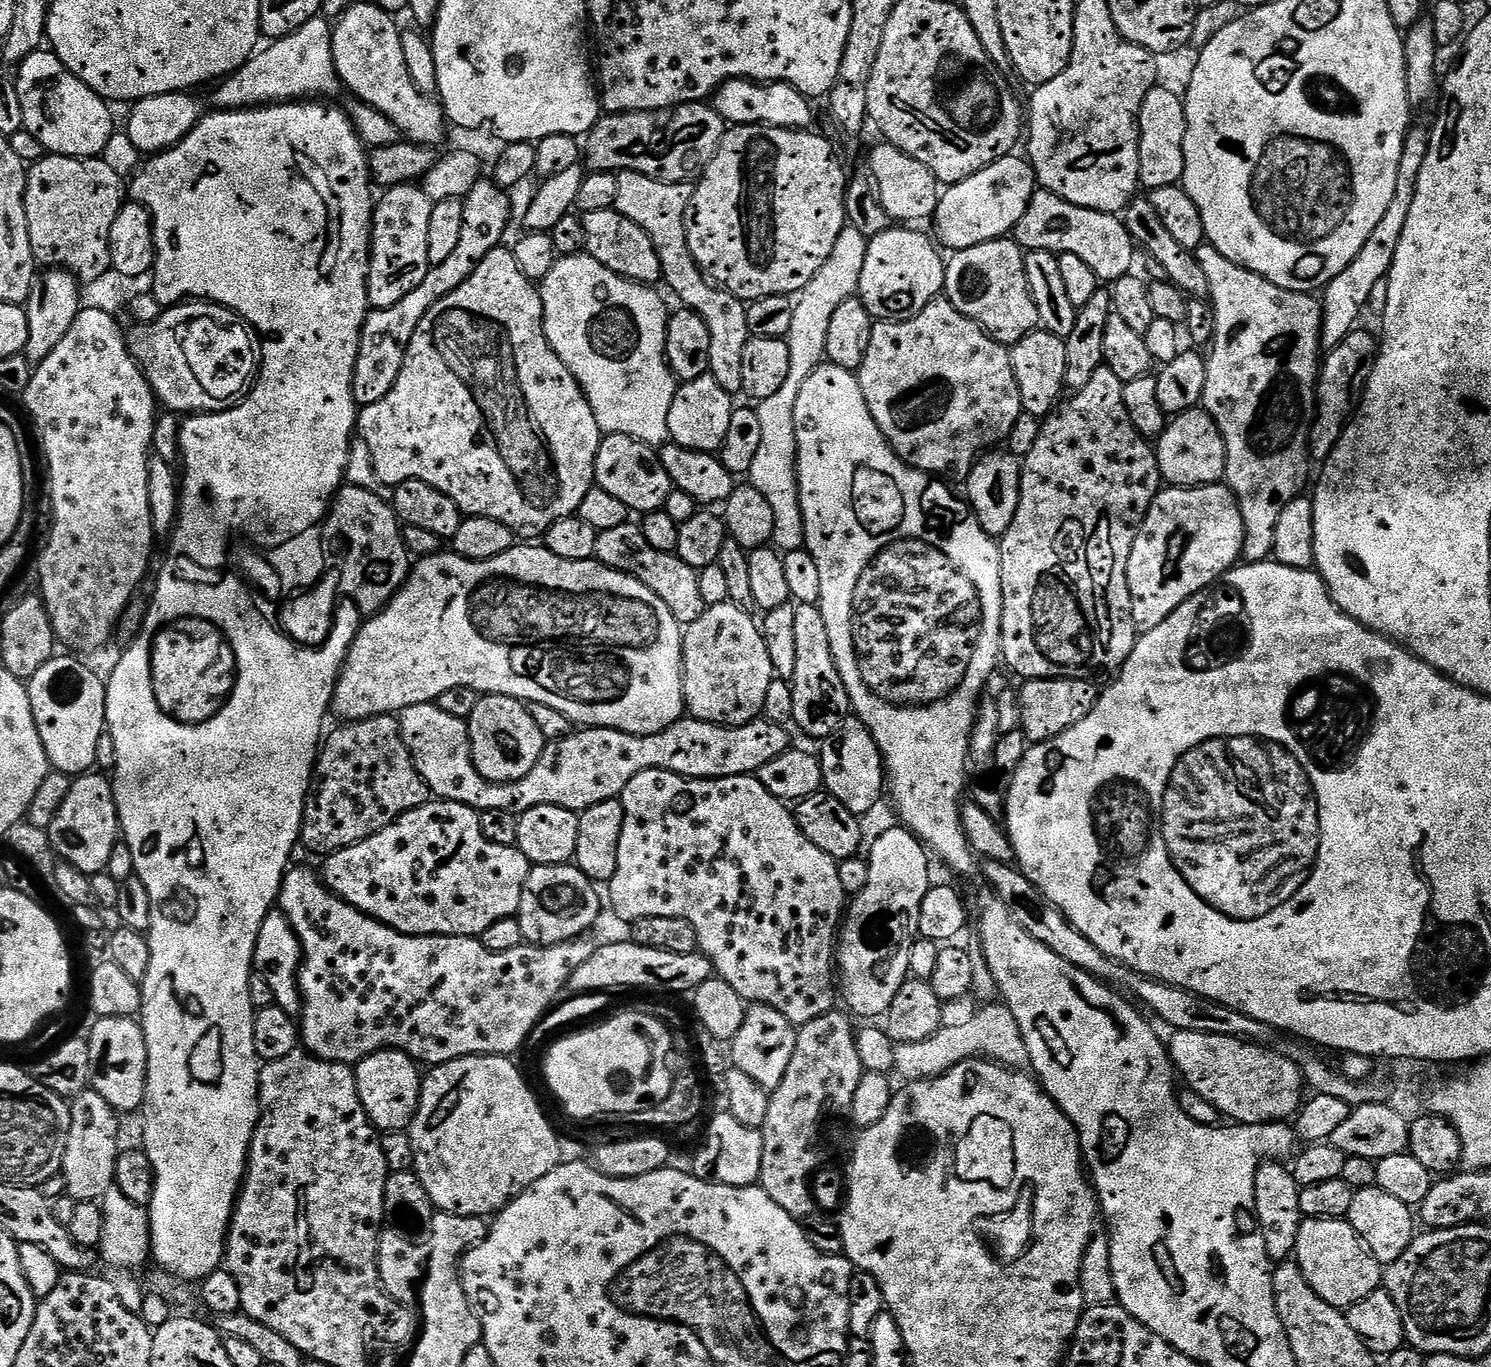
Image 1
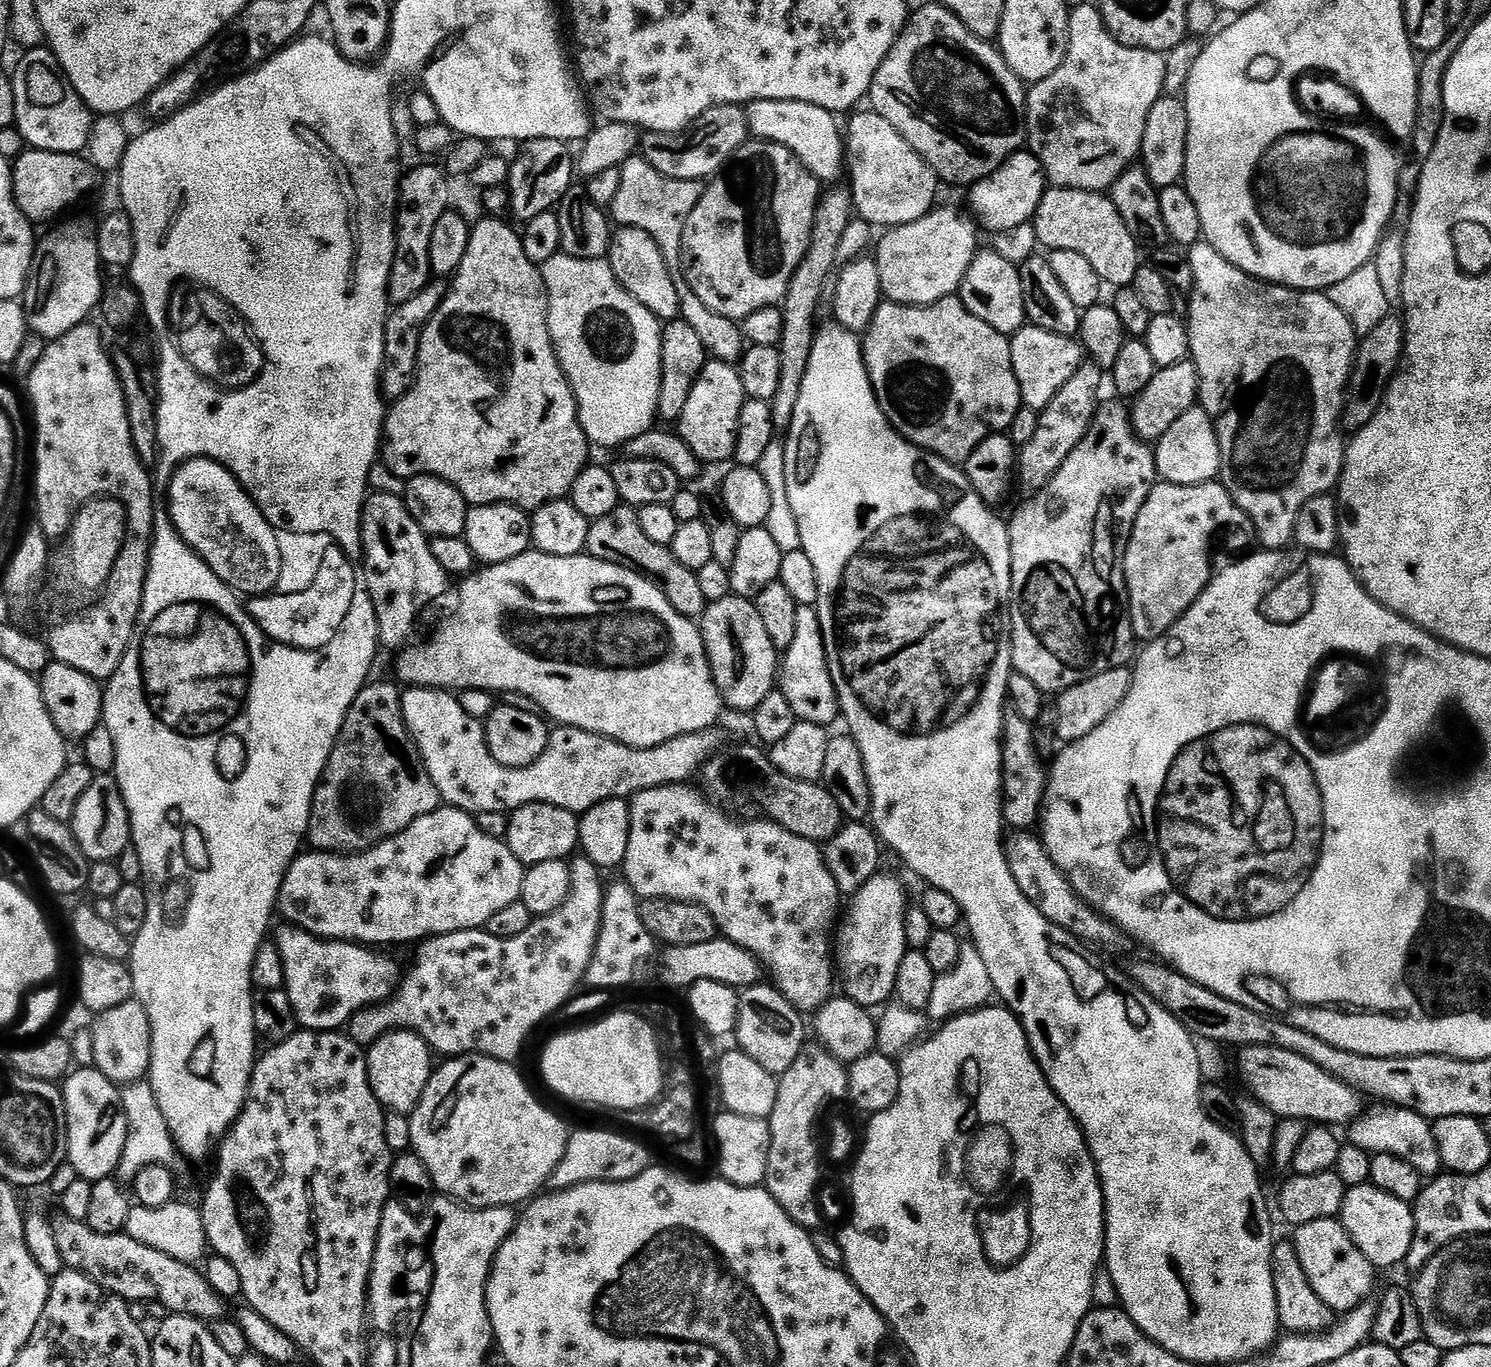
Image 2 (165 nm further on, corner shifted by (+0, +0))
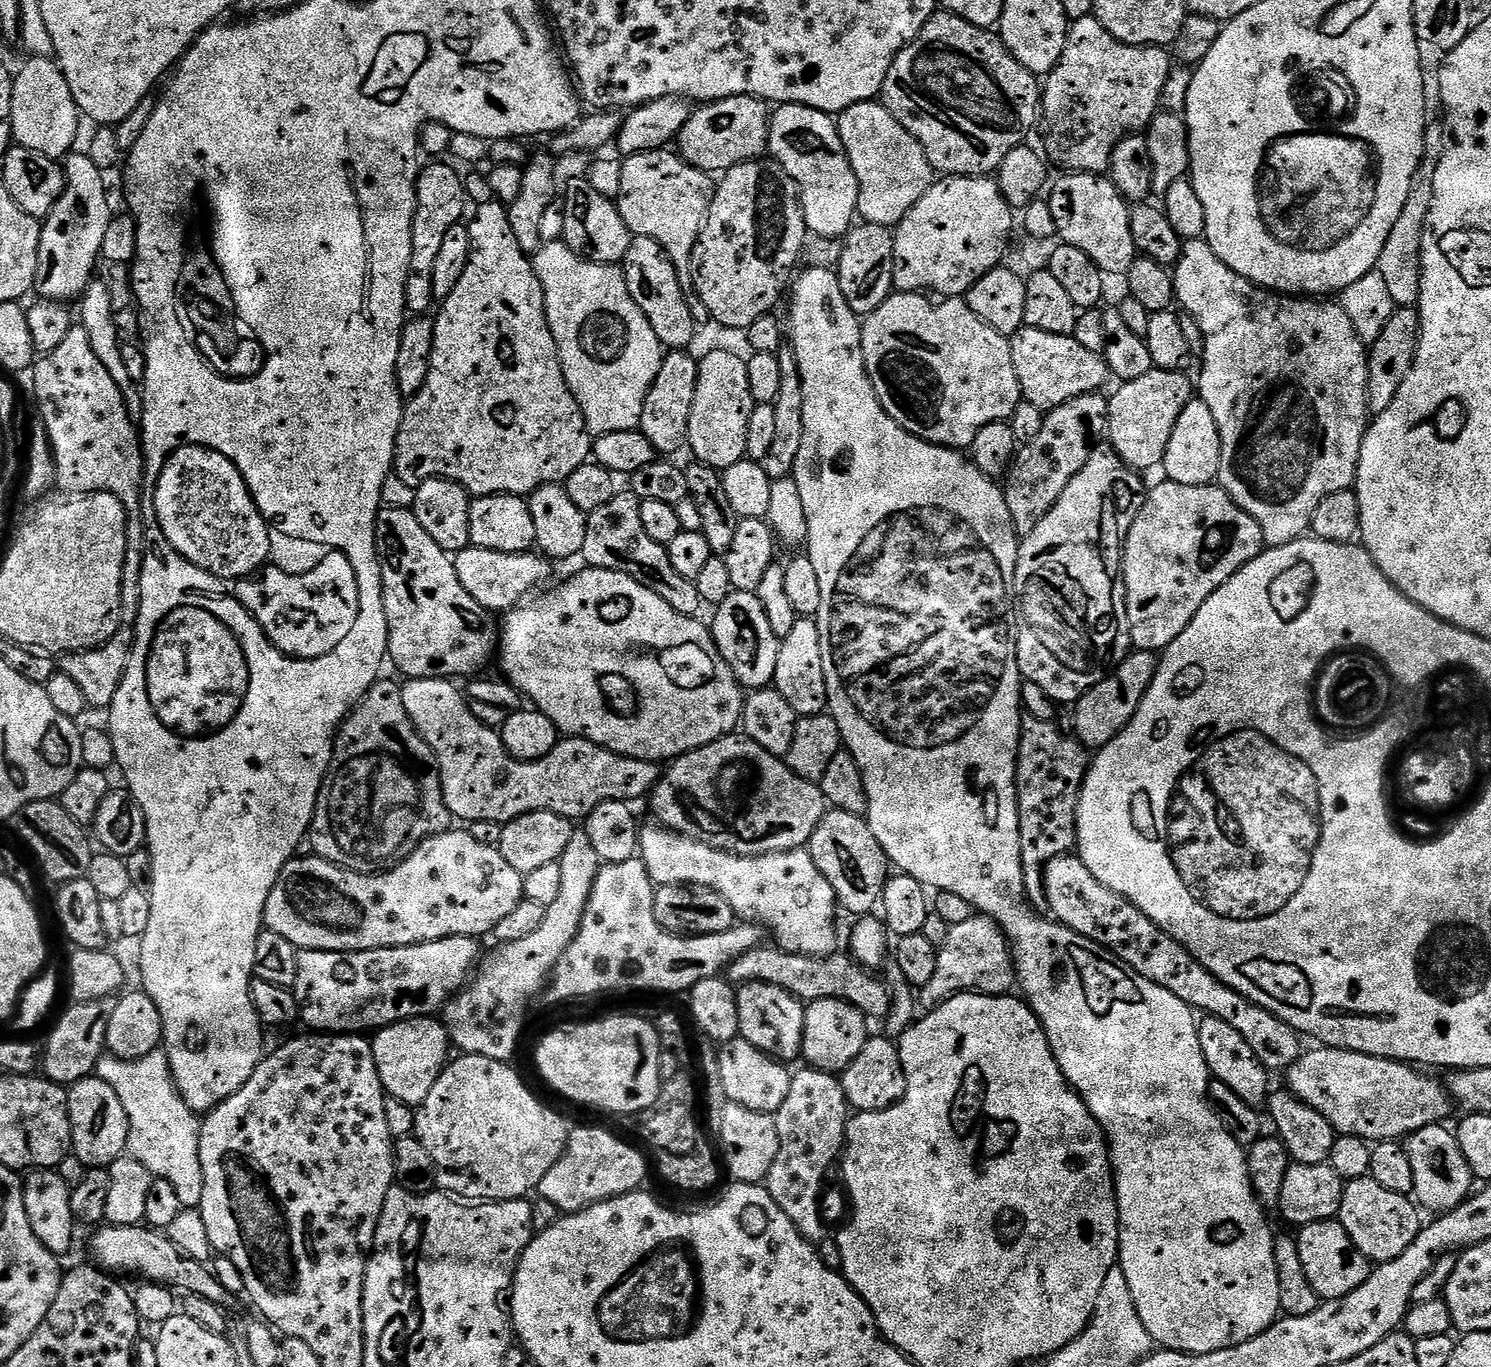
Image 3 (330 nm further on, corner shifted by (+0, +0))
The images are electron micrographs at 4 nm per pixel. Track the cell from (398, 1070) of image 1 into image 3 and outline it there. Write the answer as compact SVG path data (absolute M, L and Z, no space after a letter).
M436 1018L400 1020L388 1028L379 1029L371 1041L374 1066L378 1066L378 1078L385 1093L398 1098L398 1102L413 1106L426 1102L426 1094L434 1090L434 1082L438 1082L450 1060L450 1041L443 1023Z

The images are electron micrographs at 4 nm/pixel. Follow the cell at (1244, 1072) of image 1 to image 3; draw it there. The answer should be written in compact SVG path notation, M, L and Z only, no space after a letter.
M1316 1046L1313 1052L1305 1051L1295 1063L1287 1068L1286 1076L1288 1076L1288 1084L1286 1084L1286 1088L1292 1095L1304 1102L1306 1106L1318 1110L1318 1114L1322 1114L1322 1118L1326 1118L1326 1122L1330 1122L1330 1126L1335 1128L1339 1135L1357 1136L1369 1142L1379 1142L1381 1140L1399 1141L1401 1138L1407 1138L1411 1136L1412 1133L1422 1130L1426 1126L1447 1121L1447 1116L1451 1114L1452 1108L1454 1109L1454 1102L1451 1097L1448 1097L1447 1091L1443 1089L1441 1085L1438 1087L1436 1083L1432 1082L1428 1077L1423 1076L1420 1072L1423 1071L1417 1070L1413 1065L1407 1062L1387 1060L1381 1056L1367 1056L1361 1052L1351 1052L1345 1048L1325 1048L1323 1046Z

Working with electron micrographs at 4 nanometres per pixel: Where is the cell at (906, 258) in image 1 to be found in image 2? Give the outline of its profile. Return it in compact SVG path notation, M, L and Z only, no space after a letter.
M952 208L935 210L906 226L885 231L875 245L880 291L893 304L933 304L960 291L966 270L976 257L978 228L967 215L959 216Z

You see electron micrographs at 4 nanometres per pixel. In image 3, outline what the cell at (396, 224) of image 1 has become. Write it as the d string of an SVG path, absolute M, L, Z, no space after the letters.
M428 162L419 169L416 177L416 209L412 223L410 238L410 266L406 274L406 294L404 303L407 311L412 314L424 314L434 304L434 261L442 246L443 235L450 226L463 221L463 204L465 188L461 173L458 174L448 162Z

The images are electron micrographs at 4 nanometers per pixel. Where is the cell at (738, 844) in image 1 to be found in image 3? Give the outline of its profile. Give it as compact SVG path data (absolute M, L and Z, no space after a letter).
M655 822L645 823L640 829L640 851L639 859L644 861L646 870L650 874L653 885L661 884L697 884L698 886L706 886L710 890L714 890L718 894L722 894L722 898L726 898L726 902L730 902L730 906L734 910L734 914L743 923L754 924L757 928L768 932L773 936L775 947L793 952L794 954L802 954L803 956L831 956L837 951L836 948L836 912L838 913L838 905L836 895L834 894L834 886L830 886L830 882L826 882L826 874L822 874L822 870L818 870L818 866L814 862L814 858L804 848L795 848L789 852L771 852L770 854L762 854L761 856L739 856L733 852L723 852L717 848L711 848L694 838L686 838L682 834L670 831L669 828L661 828Z

